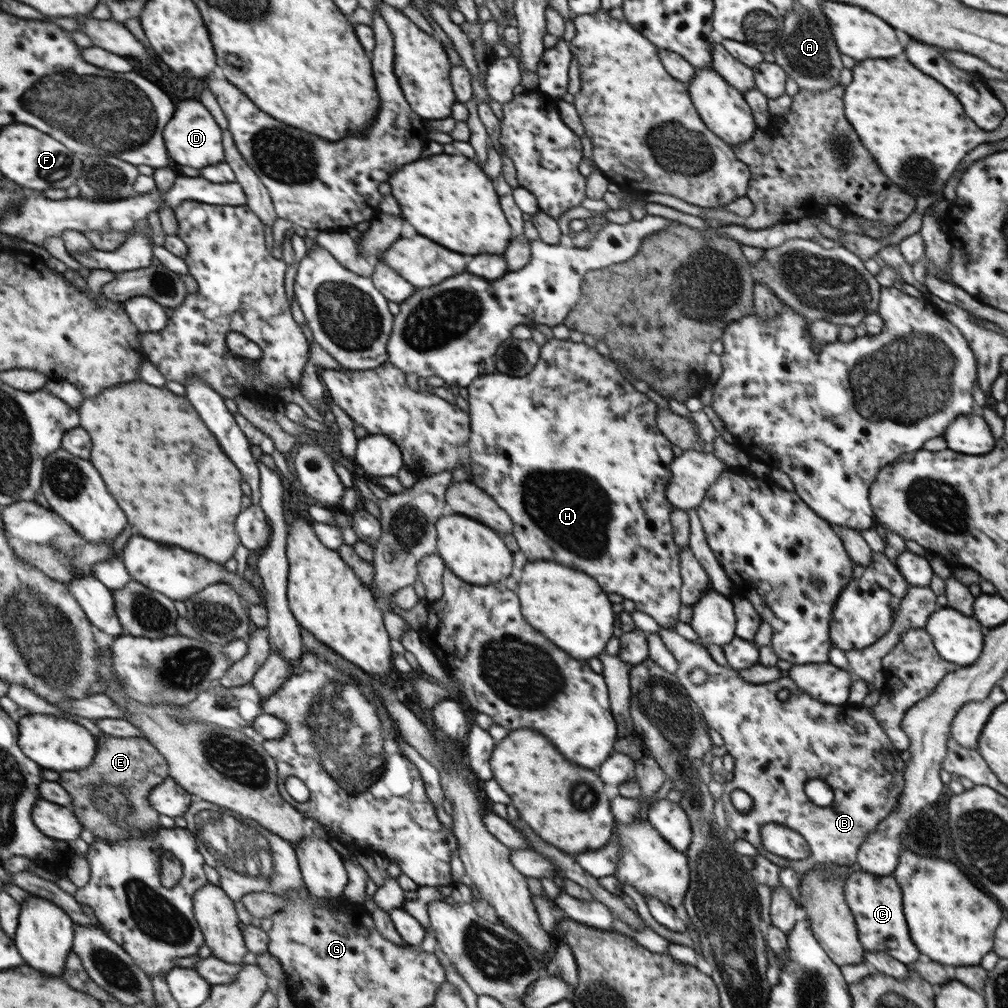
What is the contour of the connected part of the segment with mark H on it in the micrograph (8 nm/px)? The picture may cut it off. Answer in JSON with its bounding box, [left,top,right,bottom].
[467,337,682,630]

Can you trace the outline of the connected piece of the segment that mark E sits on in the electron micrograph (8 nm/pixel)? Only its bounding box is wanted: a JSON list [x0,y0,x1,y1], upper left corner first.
[58,734,170,843]

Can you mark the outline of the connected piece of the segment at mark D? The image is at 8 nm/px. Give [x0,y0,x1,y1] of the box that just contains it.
[164,100,225,171]

